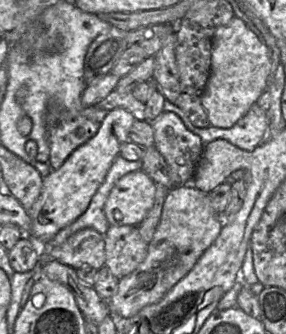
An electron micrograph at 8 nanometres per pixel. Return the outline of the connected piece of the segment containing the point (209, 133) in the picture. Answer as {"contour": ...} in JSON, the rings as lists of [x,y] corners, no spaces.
{"contour":[[[164,101],[163,110],[175,113],[184,123],[186,128],[198,135],[204,144],[216,139],[227,140],[237,148],[252,152],[268,135],[268,114],[257,103],[253,104],[248,112],[231,128],[218,128],[209,126],[198,128],[189,120],[186,113],[170,101]]]}

